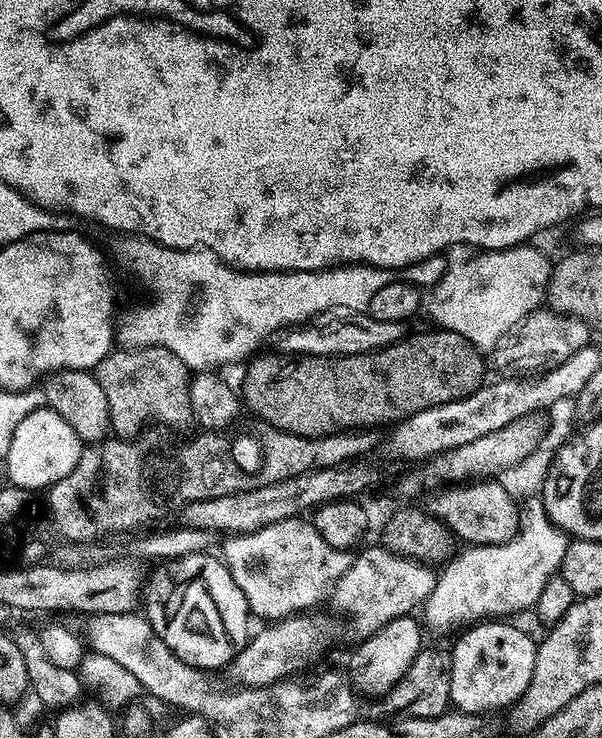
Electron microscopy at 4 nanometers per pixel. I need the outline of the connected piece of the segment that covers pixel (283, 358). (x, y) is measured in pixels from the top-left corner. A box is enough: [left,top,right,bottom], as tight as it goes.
[243,331,486,438]

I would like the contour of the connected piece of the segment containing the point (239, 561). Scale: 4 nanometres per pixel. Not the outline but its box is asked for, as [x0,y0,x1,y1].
[222,516,354,622]

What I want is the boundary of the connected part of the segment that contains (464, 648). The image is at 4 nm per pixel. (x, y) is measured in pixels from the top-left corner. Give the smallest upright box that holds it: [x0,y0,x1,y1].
[451,622,537,714]

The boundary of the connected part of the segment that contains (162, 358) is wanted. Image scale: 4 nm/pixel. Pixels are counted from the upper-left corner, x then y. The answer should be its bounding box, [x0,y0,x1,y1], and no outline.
[94,347,192,437]

